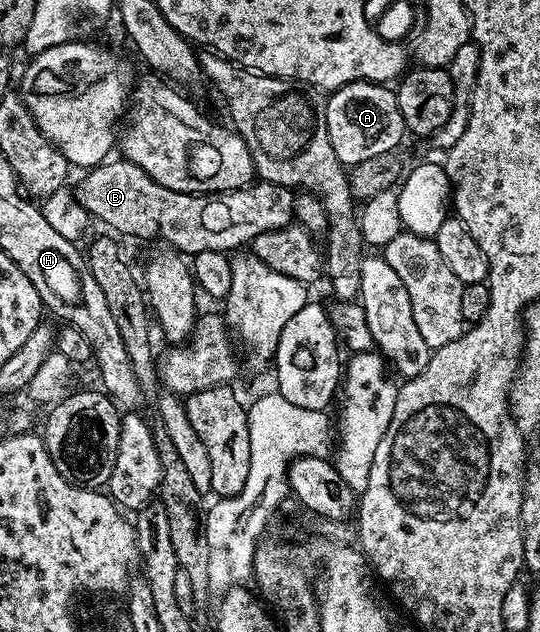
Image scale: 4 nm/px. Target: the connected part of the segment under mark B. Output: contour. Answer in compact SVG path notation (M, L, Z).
M125 157L118 160L99 163L97 167L89 168L85 172L82 184L76 187L76 194L80 205L84 207L90 217L107 223L114 231L122 235L139 235L142 239L150 239L159 235L163 244L169 245L175 251L182 252L187 257L205 251L237 252L245 245L253 244L260 233L275 231L281 227L289 227L294 213L294 195L291 188L281 187L275 183L255 181L249 187L241 187L235 191L215 191L201 195L189 195L183 191L173 191L160 185L140 165L130 163Z

